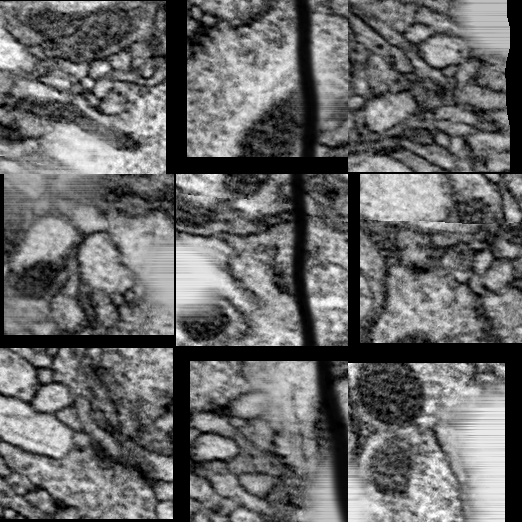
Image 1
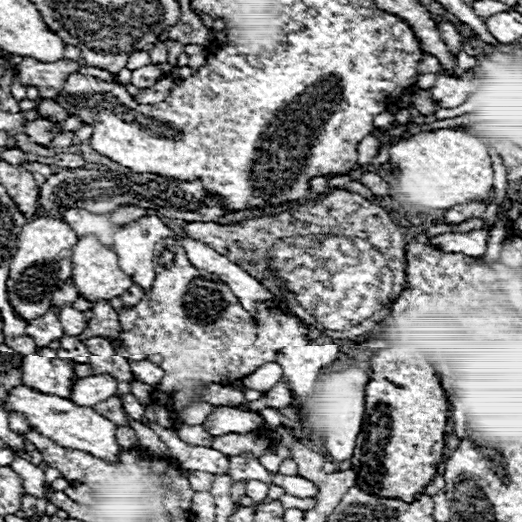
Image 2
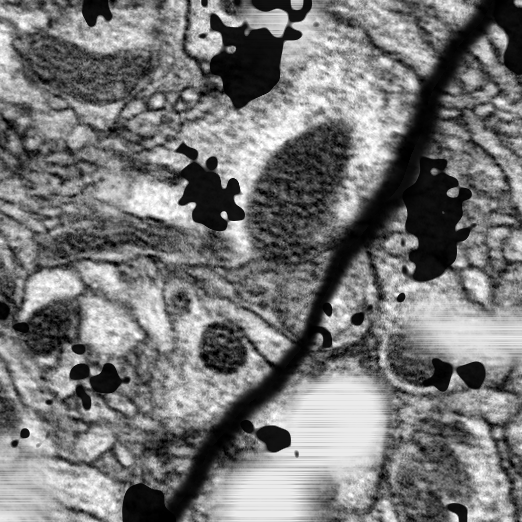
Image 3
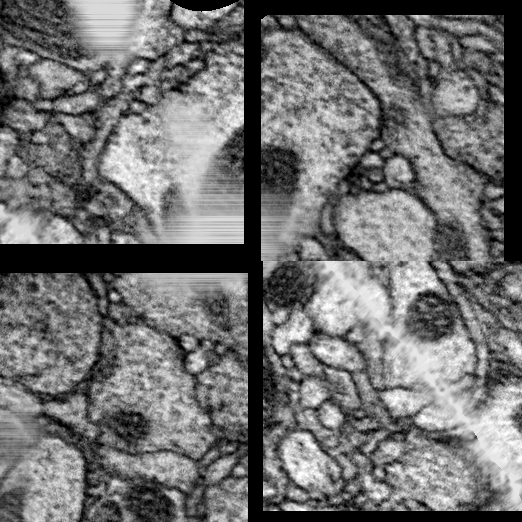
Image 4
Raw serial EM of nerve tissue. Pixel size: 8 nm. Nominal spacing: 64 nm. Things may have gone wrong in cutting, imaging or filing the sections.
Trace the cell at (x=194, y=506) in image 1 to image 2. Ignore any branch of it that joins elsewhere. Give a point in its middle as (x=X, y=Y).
(x=200, y=481)

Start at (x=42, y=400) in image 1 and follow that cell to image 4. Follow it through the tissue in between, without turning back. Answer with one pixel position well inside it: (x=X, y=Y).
(x=314, y=391)

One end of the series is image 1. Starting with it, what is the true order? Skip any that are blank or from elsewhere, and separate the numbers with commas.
1, 2, 3, 4

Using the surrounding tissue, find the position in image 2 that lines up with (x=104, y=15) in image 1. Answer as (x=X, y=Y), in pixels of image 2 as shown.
(x=139, y=5)

